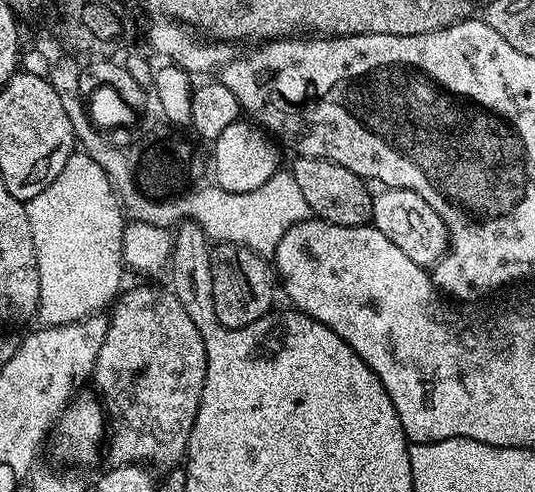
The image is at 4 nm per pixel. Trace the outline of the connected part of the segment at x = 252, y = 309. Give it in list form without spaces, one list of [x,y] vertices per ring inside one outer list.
[[[217,243],[216,246],[212,248],[211,254],[213,256],[213,263],[207,268],[207,271],[211,276],[215,317],[221,323],[222,328],[228,329],[231,327],[251,325],[274,310],[273,279],[275,283],[275,271],[266,256],[256,255],[251,249],[240,247],[234,243]]]

